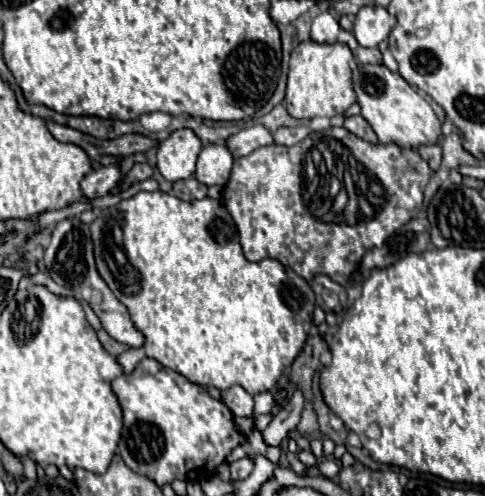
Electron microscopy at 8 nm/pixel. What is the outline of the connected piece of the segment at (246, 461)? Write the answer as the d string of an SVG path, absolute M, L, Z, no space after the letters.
M242 458L242 460L236 460L230 464L230 474L232 474L232 480L244 480L248 478L248 474L252 472L254 464L250 458Z

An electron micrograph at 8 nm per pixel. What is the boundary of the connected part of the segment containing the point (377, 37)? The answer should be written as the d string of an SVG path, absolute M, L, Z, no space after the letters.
M364 6L356 14L352 32L354 32L354 36L356 36L360 46L374 48L382 40L388 38L388 34L392 32L394 26L396 26L396 18L392 14L388 14L386 8Z

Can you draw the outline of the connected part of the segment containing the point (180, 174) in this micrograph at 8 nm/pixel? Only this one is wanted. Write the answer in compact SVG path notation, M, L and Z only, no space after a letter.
M186 128L176 130L160 144L156 168L170 182L190 178L194 174L196 158L200 150L202 150L202 144L192 130L186 130Z

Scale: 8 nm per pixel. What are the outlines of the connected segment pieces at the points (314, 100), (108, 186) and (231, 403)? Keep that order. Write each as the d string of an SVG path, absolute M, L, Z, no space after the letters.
M300 42L290 56L290 72L288 72L288 88L284 106L292 118L316 118L326 116L332 118L336 114L344 114L354 102L356 94L352 90L352 72L350 72L352 52L346 44L318 44L318 42Z
M120 160L108 166L100 166L98 170L92 170L88 176L84 176L80 188L88 200L94 200L106 196L118 184L118 178L120 178Z
M232 386L222 392L222 402L232 410L234 416L252 416L254 398L240 386Z

